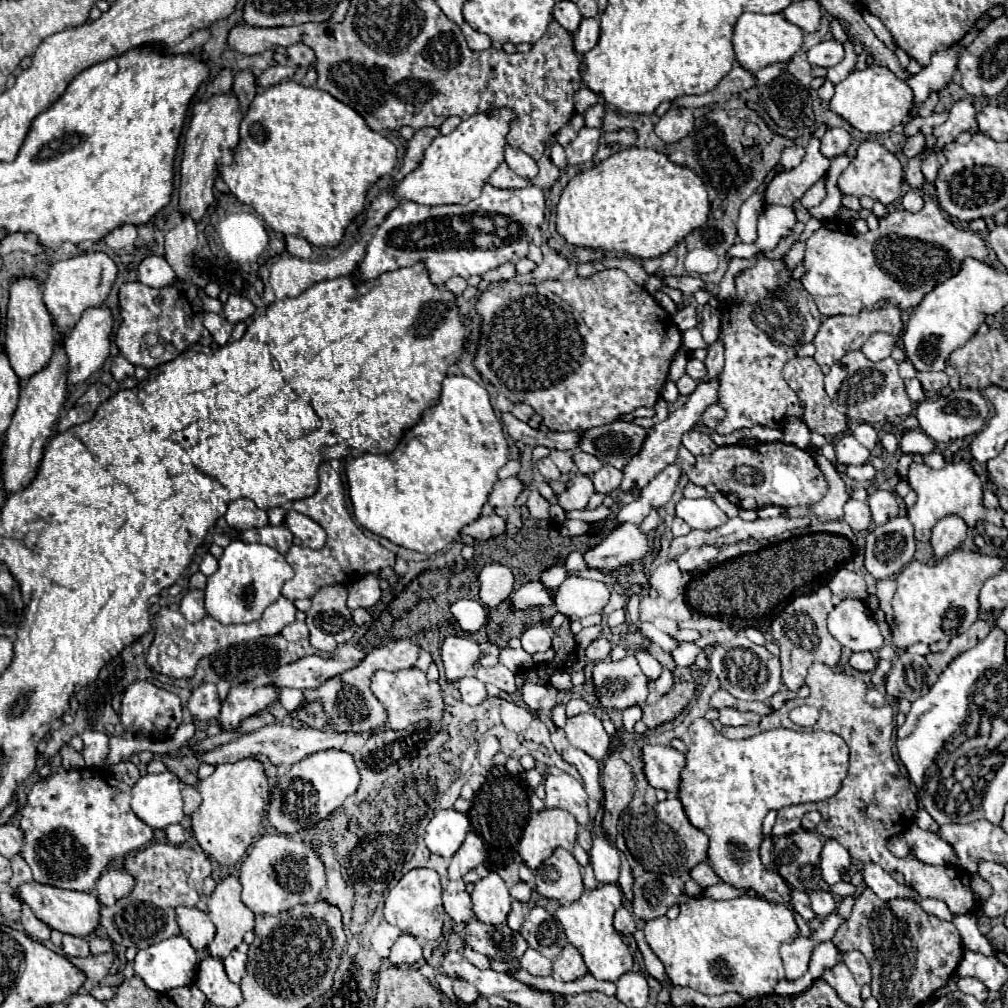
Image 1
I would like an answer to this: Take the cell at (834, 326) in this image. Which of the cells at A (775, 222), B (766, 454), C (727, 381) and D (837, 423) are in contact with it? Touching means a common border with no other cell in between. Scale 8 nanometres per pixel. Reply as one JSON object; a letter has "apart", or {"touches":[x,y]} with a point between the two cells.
{"A":"apart","B":"apart","C":{"touches":[818,330]},"D":{"touches":[817,362]}}

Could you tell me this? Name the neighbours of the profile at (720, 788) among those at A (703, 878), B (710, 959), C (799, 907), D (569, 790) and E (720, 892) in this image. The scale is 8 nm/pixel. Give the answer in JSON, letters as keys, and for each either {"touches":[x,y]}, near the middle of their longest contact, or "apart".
{"A":{"touches":[713,870]},"B":{"touches":[769,900]},"C":{"touches":[788,898]},"D":"apart","E":{"touches":[736,886]}}

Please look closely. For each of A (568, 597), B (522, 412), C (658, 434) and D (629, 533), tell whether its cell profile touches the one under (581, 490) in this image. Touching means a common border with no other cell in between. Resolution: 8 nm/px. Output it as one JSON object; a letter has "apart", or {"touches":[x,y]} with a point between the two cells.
{"A":"apart","B":"apart","C":"apart","D":"apart"}

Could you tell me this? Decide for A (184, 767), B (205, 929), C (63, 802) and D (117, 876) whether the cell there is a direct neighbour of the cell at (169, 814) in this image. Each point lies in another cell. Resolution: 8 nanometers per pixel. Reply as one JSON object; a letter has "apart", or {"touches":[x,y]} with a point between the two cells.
{"A":{"touches":[175,775]},"B":"apart","C":{"touches":[136,814]},"D":"apart"}

